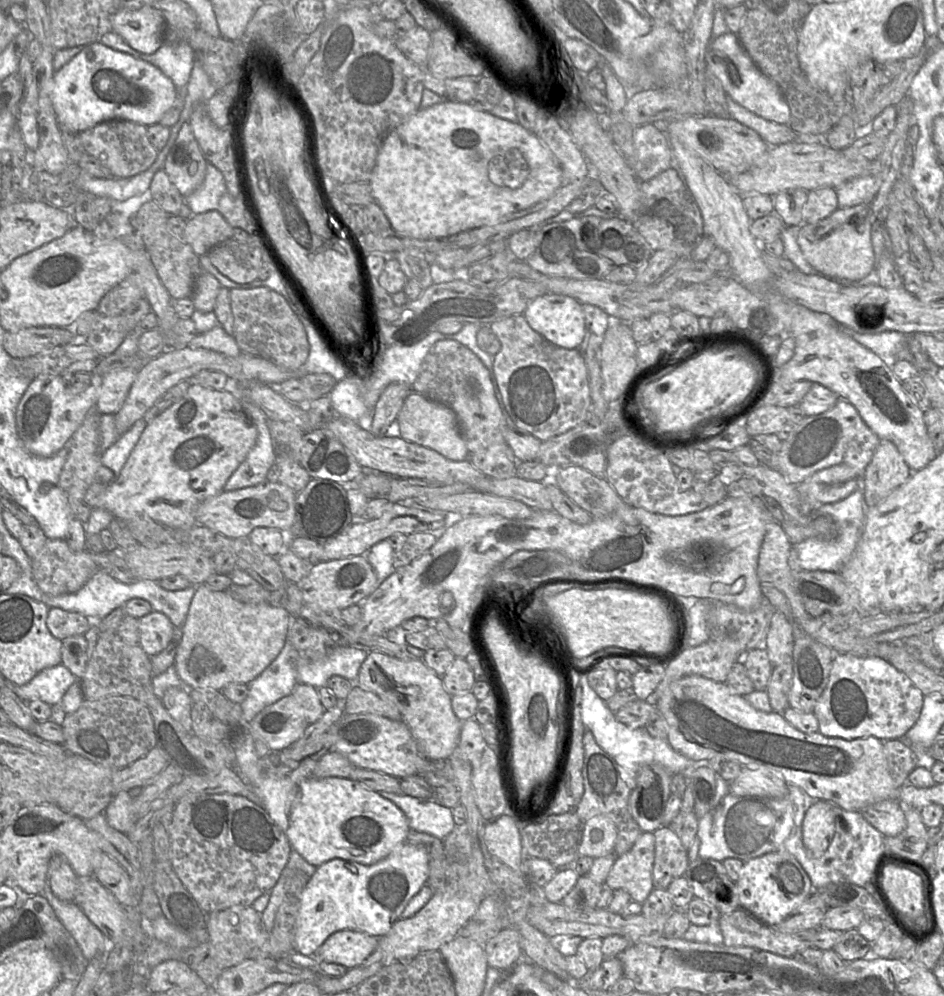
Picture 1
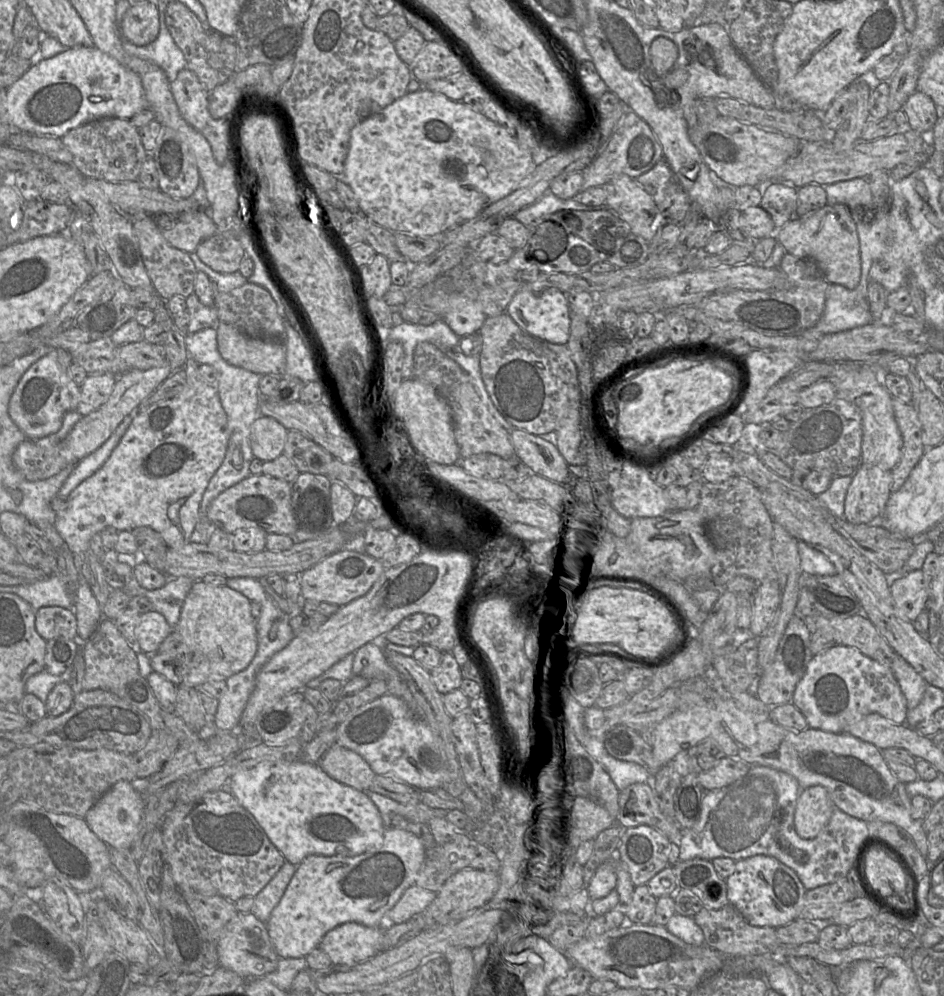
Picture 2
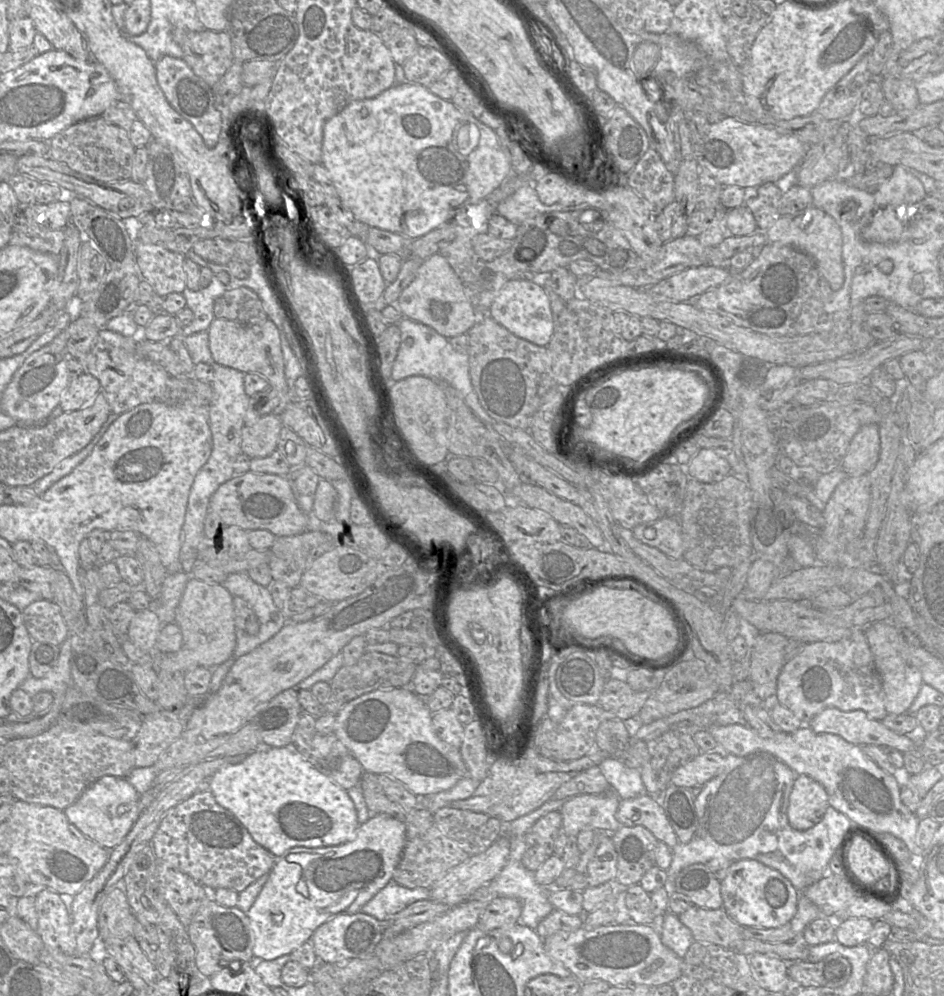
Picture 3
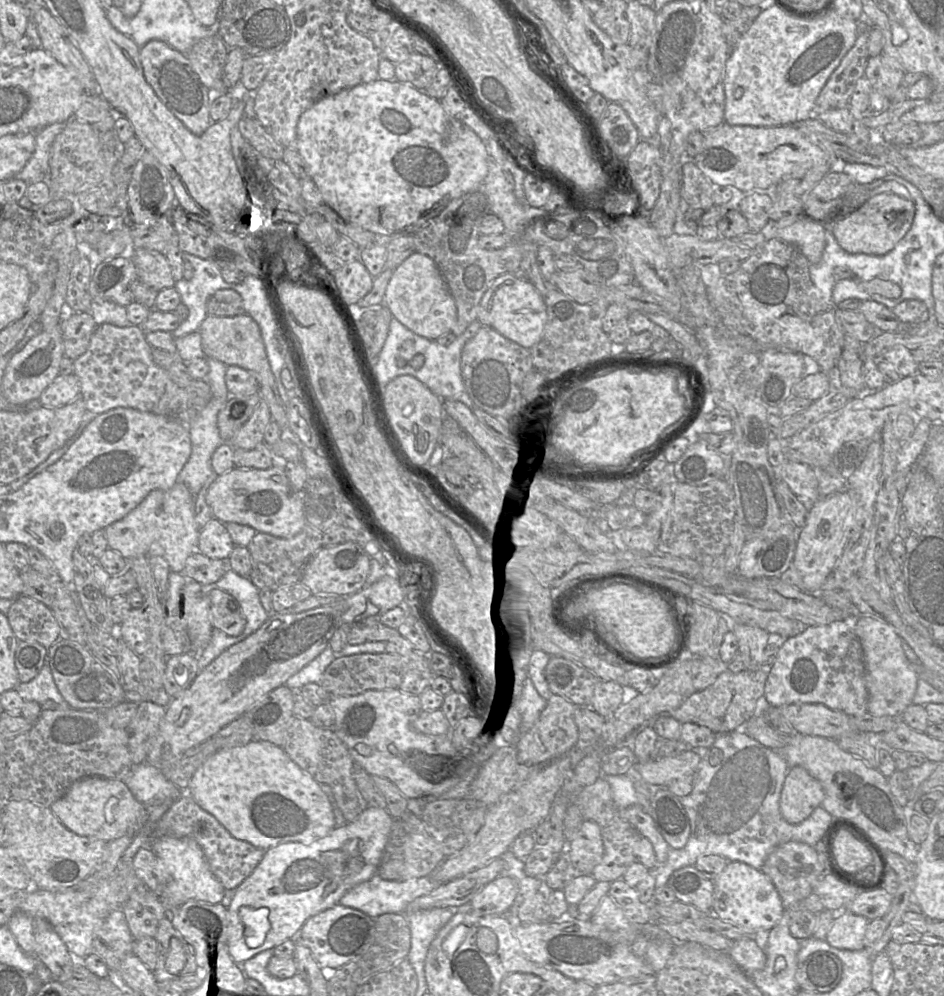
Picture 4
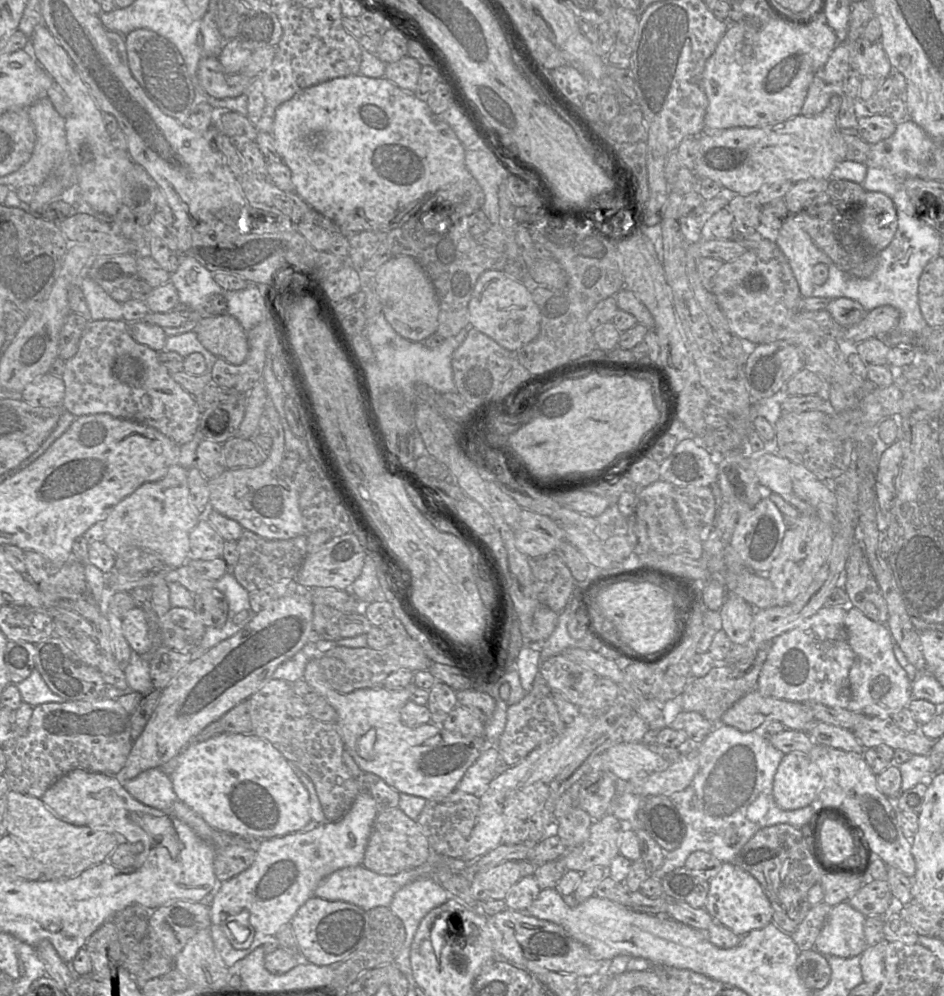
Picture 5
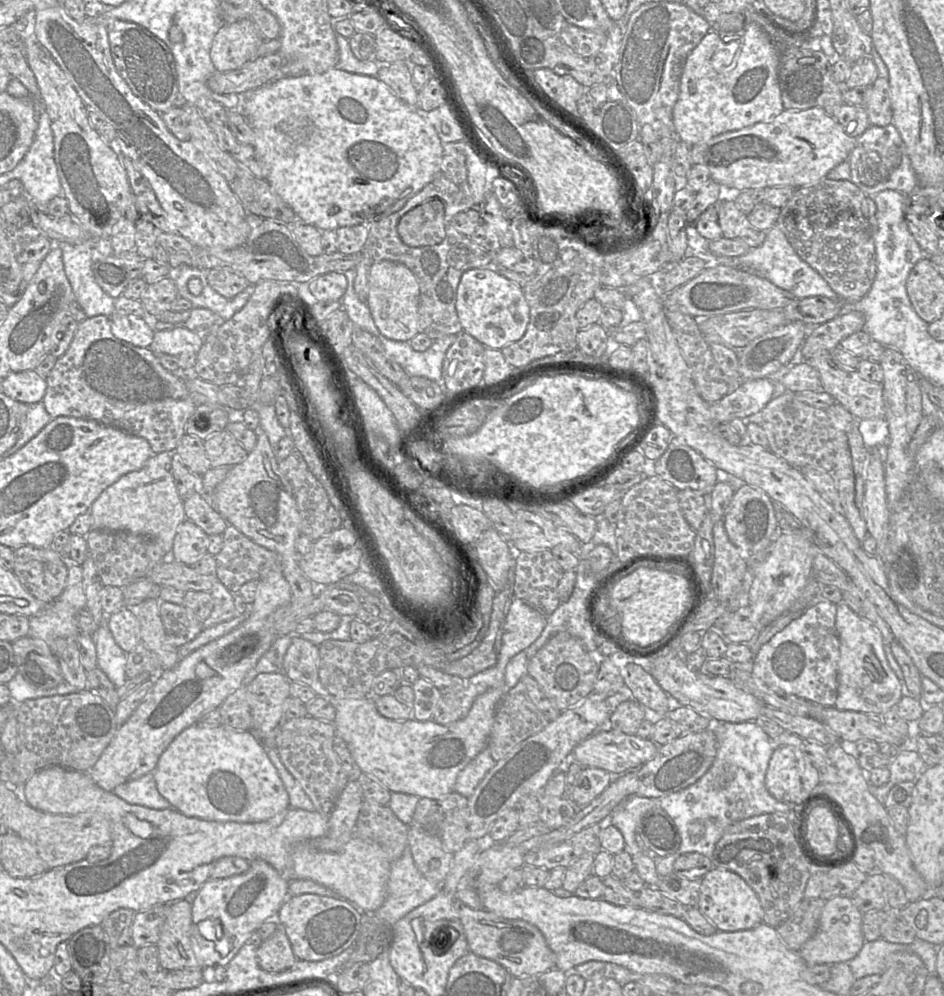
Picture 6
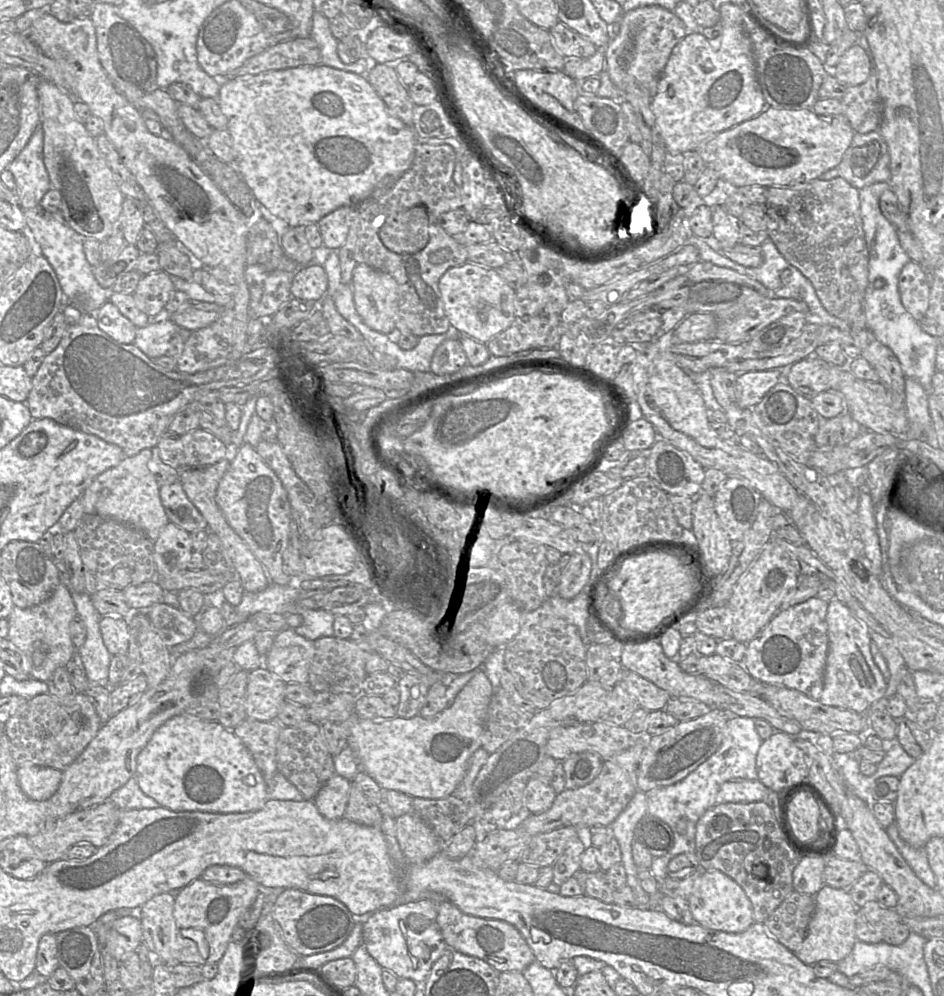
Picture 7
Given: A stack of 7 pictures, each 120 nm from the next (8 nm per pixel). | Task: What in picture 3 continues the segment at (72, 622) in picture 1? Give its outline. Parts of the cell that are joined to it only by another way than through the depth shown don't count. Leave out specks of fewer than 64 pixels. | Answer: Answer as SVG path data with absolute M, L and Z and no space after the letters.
M40 599L22 611L24 625L33 641L61 645L70 633L60 607L51 600Z

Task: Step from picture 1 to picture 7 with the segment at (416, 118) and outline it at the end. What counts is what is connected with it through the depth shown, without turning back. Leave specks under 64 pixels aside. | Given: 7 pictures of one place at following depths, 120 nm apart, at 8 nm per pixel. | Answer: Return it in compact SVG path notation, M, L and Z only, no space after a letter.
M323 64L300 66L282 70L270 70L257 75L225 78L221 80L216 98L227 119L227 129L237 152L237 171L243 177L256 200L272 215L285 221L290 227L305 227L317 224L324 216L342 206L355 206L367 199L371 193L389 184L404 174L412 165L418 138L413 129L393 116L383 100L375 92L366 76L338 70Z

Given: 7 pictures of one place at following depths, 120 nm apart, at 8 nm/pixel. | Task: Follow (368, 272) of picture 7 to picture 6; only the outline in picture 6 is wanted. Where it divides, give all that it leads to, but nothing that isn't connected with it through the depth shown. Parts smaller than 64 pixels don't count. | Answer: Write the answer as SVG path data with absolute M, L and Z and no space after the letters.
M379 261L369 270L367 306L378 330L387 338L408 342L418 333L419 284L414 274L403 264Z

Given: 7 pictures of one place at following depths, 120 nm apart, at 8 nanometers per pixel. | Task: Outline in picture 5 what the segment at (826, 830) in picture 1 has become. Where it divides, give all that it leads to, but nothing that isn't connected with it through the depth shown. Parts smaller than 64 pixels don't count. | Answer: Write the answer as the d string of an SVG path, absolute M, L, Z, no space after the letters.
M786 753L775 772L772 794L783 810L803 808L816 799L821 785L820 769L807 754Z

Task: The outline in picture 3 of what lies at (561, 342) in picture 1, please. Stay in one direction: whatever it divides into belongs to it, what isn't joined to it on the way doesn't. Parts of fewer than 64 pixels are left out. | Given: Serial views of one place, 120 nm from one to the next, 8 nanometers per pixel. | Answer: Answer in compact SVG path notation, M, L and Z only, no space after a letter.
M545 276L533 280L512 279L505 283L490 305L488 315L515 336L537 346L546 347L554 331L554 318L549 297L544 289Z

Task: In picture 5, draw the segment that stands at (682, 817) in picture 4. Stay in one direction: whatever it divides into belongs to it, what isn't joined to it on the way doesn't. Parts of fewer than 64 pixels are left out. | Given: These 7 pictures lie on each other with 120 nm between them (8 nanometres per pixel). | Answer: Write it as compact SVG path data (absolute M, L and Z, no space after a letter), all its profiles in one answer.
M665 795L646 797L642 809L634 819L624 824L633 831L645 829L665 853L676 849L686 833L686 826L678 809Z

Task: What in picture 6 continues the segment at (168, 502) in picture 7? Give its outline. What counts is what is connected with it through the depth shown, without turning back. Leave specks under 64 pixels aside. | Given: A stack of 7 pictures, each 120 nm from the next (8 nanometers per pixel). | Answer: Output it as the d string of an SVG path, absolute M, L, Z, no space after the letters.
M199 493L183 500L186 519L199 526L208 535L222 535L228 522Z

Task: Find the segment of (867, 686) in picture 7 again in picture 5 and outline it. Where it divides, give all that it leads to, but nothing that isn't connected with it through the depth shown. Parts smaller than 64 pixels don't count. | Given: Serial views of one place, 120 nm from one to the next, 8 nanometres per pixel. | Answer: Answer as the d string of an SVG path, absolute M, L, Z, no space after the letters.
M849 605L845 628L855 660L849 670L850 701L849 711L872 717L891 717L912 699L912 682L898 663L894 652L894 640L886 624L866 617L859 609Z

